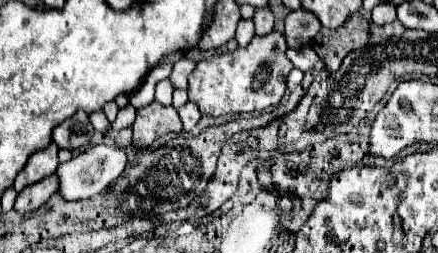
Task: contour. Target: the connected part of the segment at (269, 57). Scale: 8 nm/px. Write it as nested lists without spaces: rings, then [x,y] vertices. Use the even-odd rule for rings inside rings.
[[[271,31],[267,37],[253,37],[247,49],[219,53],[201,61],[189,75],[189,101],[193,101],[203,115],[211,117],[253,113],[277,105],[283,97],[287,75],[293,69],[285,51],[285,35]]]

